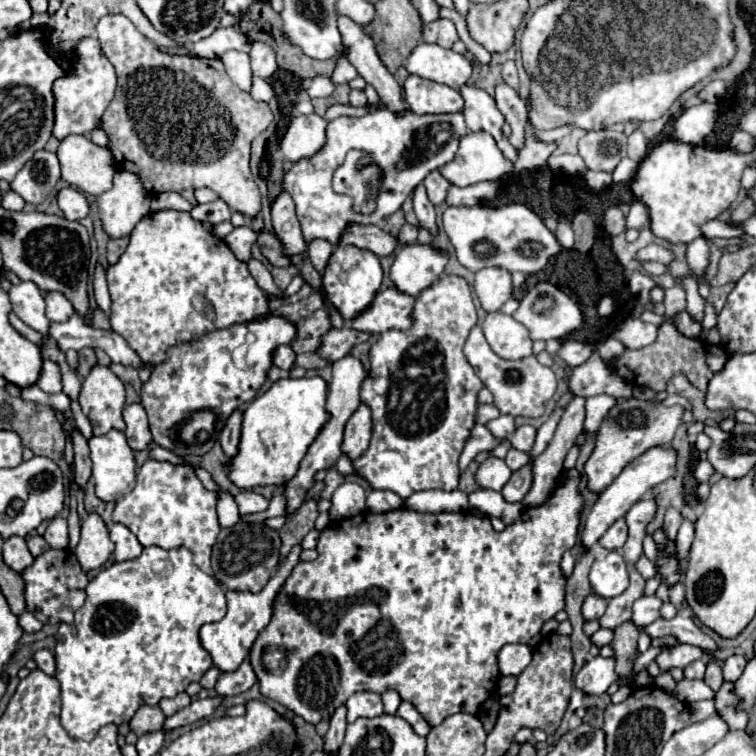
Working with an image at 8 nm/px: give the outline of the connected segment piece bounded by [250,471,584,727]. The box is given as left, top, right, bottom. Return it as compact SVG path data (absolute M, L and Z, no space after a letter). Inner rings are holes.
M570 471L564 487L558 487L552 497L538 507L526 509L522 517L514 523L508 525L504 531L496 533L490 525L488 517L476 517L472 513L418 513L406 507L400 507L396 511L388 513L370 513L364 511L364 515L356 515L350 519L344 519L336 525L330 525L322 531L318 539L318 557L310 563L298 563L292 569L292 575L286 579L282 591L274 599L274 609L272 609L272 619L264 633L254 641L250 649L250 663L252 669L258 677L260 691L264 697L278 701L286 709L294 711L300 715L304 721L316 725L318 721L330 719L336 707L344 705L348 697L356 691L376 691L384 693L386 689L394 689L400 693L404 701L410 701L418 713L428 721L428 725L440 725L446 717L454 713L470 713L474 715L478 711L478 705L484 703L490 693L494 691L494 685L498 685L498 661L496 655L506 643L528 643L534 635L540 633L542 625L552 619L560 609L564 609L564 587L566 581L560 577L560 559L566 549L572 549L578 541L578 525L580 525L580 511L584 507L584 501L578 493L578 471ZM266 647L284 647L288 649L288 665L276 673L266 673L260 665L260 653ZM376 647L382 647L382 653L376 653Z

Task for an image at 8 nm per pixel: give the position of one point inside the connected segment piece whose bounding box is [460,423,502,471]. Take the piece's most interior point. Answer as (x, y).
(481, 439)

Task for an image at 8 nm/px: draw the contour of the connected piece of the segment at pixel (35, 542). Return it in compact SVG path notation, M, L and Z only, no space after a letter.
M34 535L34 537L30 537L30 539L28 539L28 549L30 549L30 553L32 553L34 557L38 557L38 555L42 555L44 551L48 551L48 549L50 549L50 545L44 541L44 537Z

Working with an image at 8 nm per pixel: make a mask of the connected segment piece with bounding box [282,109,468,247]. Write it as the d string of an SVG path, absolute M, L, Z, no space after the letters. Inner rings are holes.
M376 109L374 113L368 113L364 117L336 117L328 121L324 149L320 149L320 153L314 153L312 157L294 161L290 171L286 171L282 179L282 189L296 203L296 217L300 221L304 241L310 243L314 239L326 239L332 247L338 247L342 233L350 225L378 225L388 219L400 209L404 199L414 191L418 183L422 183L422 179L430 171L440 169L454 157L458 139L466 133L468 127L462 113L394 115L388 109ZM350 149L358 149L364 153L358 161L358 169L364 165L376 165L382 171L378 195L374 199L376 209L372 213L356 213L352 199L348 195L338 195L332 189L332 175Z

